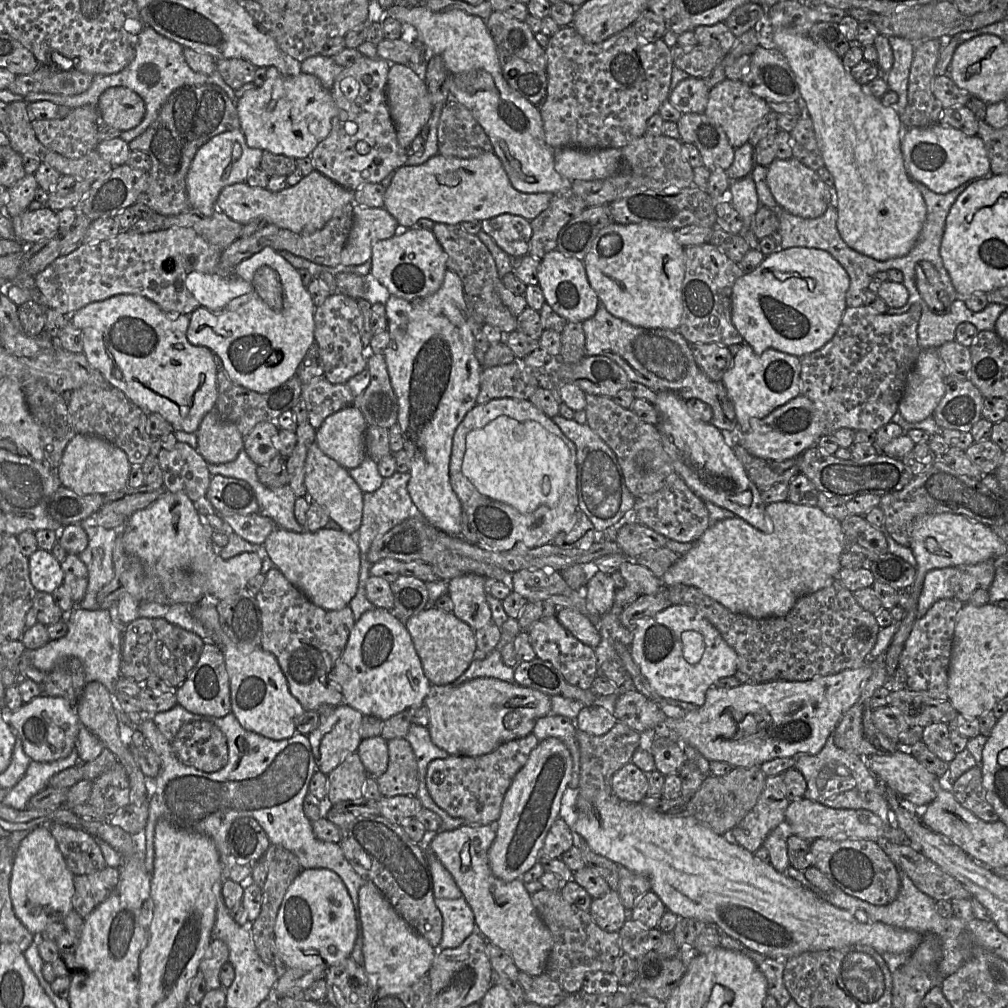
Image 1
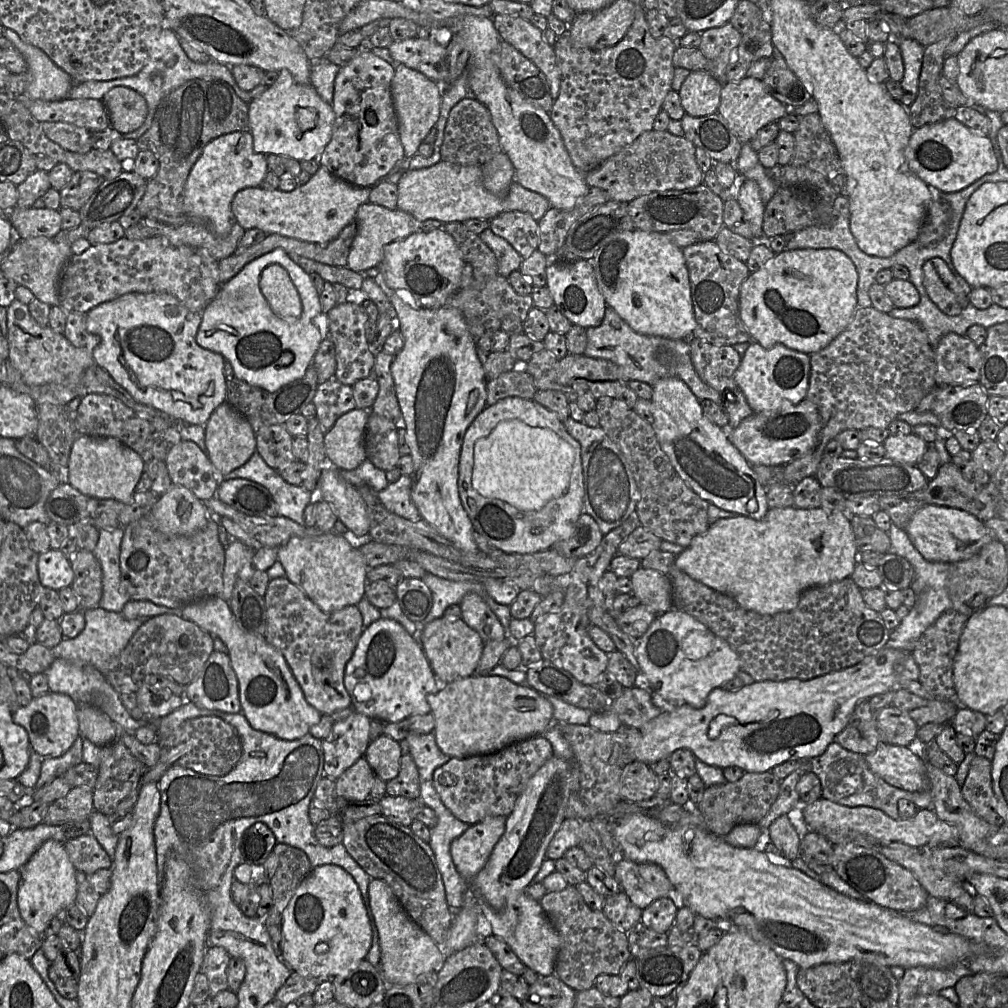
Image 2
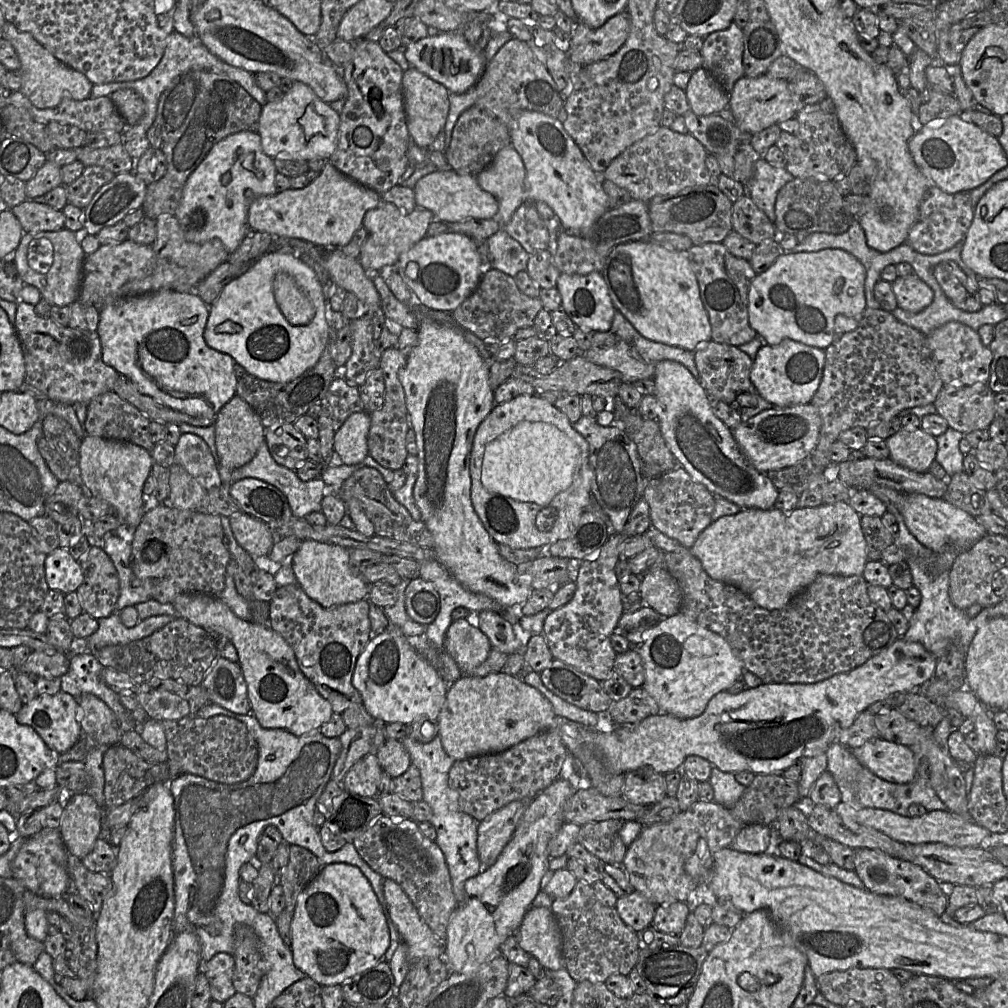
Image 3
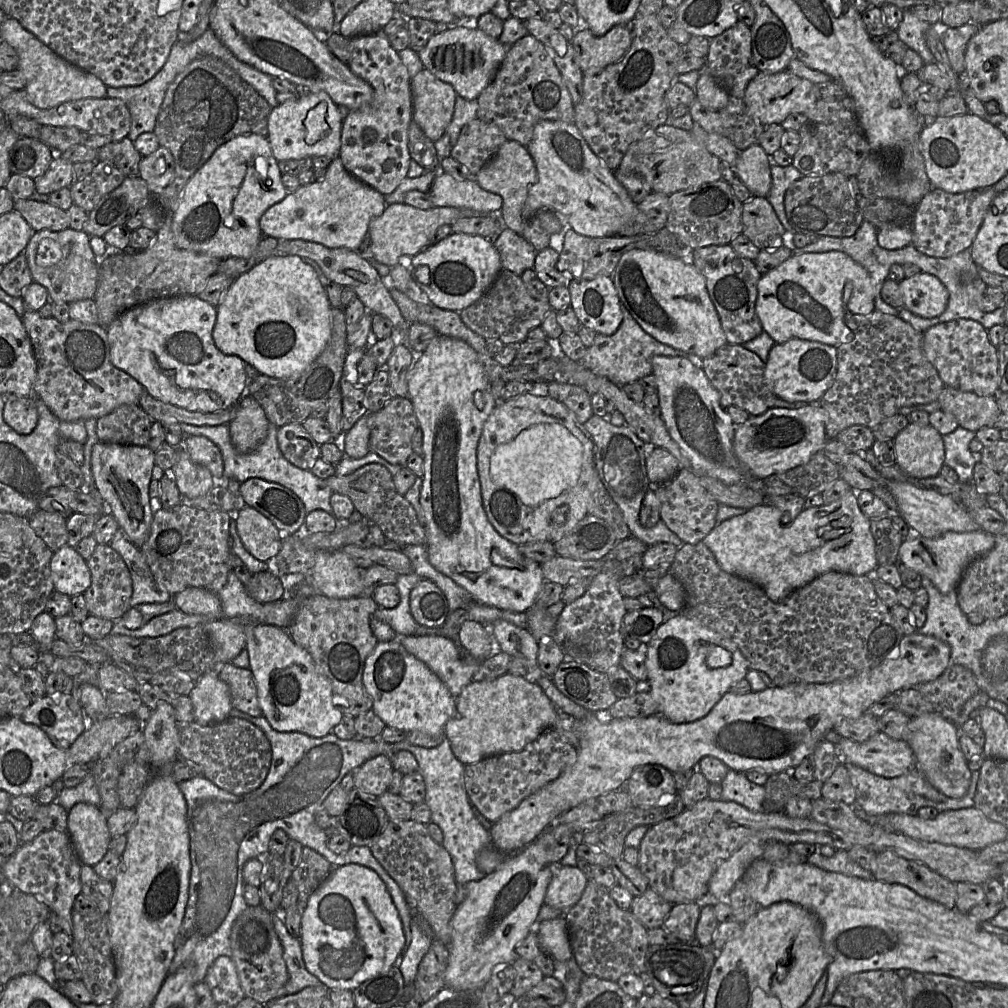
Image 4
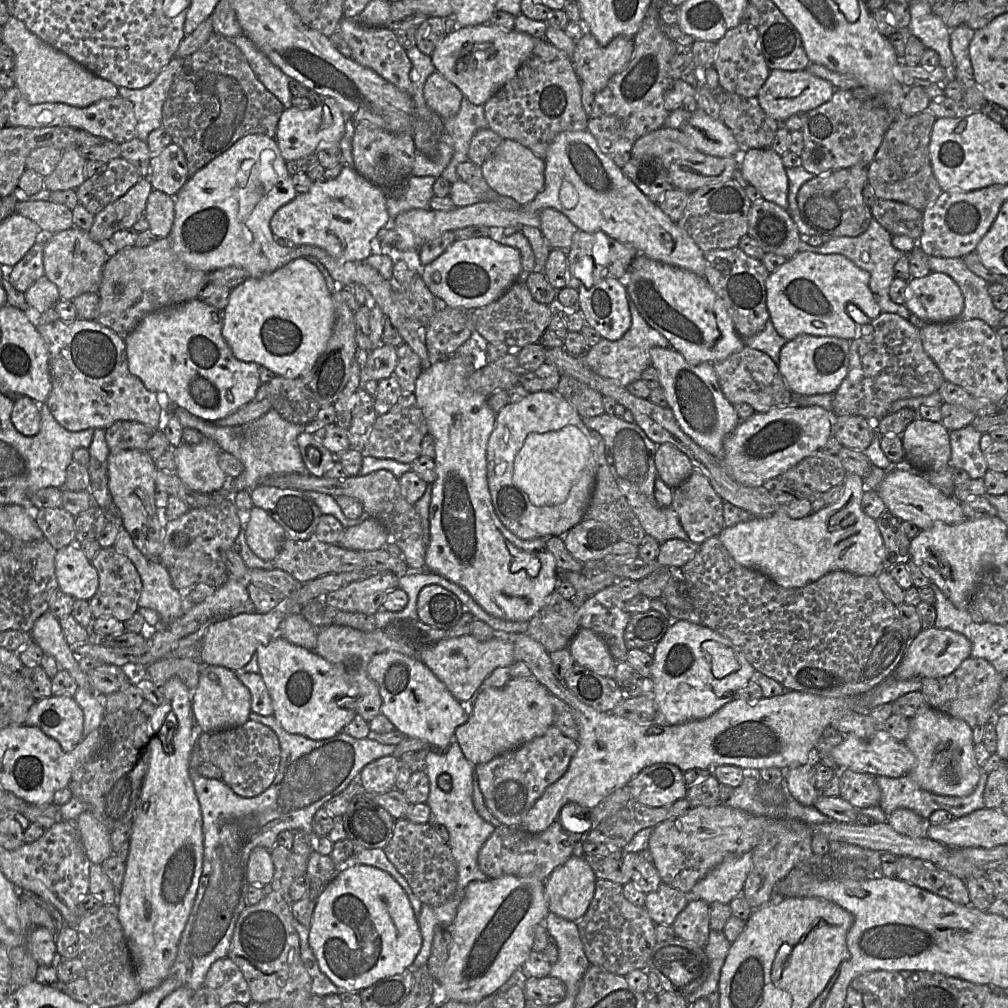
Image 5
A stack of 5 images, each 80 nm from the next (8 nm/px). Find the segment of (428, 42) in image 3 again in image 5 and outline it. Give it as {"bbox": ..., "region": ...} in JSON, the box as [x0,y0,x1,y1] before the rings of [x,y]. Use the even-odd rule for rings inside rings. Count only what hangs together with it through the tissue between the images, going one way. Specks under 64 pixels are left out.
{"bbox":[430,24,538,105],"region":[[[491,24],[460,27],[447,33],[430,55],[437,72],[457,86],[472,104],[484,105],[507,81],[512,79],[528,59],[538,39],[515,30],[503,31]]]}

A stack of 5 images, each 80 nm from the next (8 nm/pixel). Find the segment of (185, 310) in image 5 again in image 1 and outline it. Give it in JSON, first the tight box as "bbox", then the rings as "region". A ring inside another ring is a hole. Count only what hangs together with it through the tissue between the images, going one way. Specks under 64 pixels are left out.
{"bbox":[68,294,217,432],"region":[[[119,294],[92,302],[68,316],[81,330],[83,353],[92,367],[135,405],[147,413],[160,414],[175,430],[196,432],[205,415],[217,400],[217,366],[215,354],[204,346],[191,344],[186,336],[188,314],[170,314],[156,303],[139,295]]]}

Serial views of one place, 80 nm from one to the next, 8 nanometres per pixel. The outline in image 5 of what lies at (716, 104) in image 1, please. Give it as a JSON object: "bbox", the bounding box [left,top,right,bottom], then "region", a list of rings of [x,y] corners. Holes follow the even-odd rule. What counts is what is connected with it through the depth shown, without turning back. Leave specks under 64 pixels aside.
{"bbox":[756,70,836,122],"region":[[[771,70],[765,83],[759,89],[756,98],[761,108],[772,118],[783,122],[797,112],[808,112],[829,101],[836,88],[834,85],[805,70]]]}

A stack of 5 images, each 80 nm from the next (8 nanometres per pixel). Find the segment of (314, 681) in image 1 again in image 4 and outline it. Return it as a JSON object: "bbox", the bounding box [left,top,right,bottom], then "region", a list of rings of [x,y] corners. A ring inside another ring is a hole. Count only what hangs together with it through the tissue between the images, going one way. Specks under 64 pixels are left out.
{"bbox":[287,595,378,717],"region":[[[315,595],[301,602],[287,627],[291,639],[311,655],[317,668],[329,679],[333,704],[344,715],[356,717],[373,707],[373,699],[363,685],[363,671],[367,657],[378,643],[370,627],[377,607],[372,597],[331,599]]]}

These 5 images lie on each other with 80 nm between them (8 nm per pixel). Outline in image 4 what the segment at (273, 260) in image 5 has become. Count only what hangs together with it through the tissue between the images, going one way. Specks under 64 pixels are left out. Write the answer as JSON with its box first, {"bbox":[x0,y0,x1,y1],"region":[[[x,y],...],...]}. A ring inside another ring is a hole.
{"bbox":[171,133,410,347],"region":[[[254,133],[244,134],[219,146],[188,180],[179,204],[171,216],[171,227],[177,245],[182,249],[220,260],[228,257],[250,258],[263,237],[259,225],[261,216],[288,194],[281,178],[278,161],[266,137]],[[302,239],[278,240],[278,244],[273,250],[273,256],[290,255],[313,259],[319,264],[329,280],[343,287],[352,288],[357,298],[366,306],[369,312],[383,315],[391,321],[393,327],[400,331],[400,344],[408,347],[407,332],[410,323],[401,314],[399,307],[391,296],[390,290],[385,285],[384,278],[381,277],[367,259],[360,255],[359,251],[346,248],[330,248],[320,243]]]}

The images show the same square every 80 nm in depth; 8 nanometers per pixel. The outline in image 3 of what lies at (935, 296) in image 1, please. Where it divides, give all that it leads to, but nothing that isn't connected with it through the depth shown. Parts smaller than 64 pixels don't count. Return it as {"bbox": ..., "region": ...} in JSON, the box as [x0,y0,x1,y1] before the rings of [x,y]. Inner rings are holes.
{"bbox":[934,261,983,312],"region":[[[951,261],[940,262],[934,268],[934,276],[946,297],[956,308],[967,312],[974,312],[982,309],[983,305],[978,295],[978,290],[980,288],[979,278],[965,264],[959,264],[959,266],[957,266]]]}

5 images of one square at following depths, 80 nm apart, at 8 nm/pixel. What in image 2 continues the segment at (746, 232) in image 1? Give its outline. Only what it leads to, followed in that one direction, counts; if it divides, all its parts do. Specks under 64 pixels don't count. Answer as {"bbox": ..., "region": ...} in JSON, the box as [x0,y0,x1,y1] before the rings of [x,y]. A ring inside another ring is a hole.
{"bbox":[737,175,765,245],"region":[[[737,175],[738,195],[737,202],[742,208],[747,221],[750,223],[754,245],[762,244],[761,237],[765,205],[761,200],[758,184],[751,179],[745,179],[744,175]]]}

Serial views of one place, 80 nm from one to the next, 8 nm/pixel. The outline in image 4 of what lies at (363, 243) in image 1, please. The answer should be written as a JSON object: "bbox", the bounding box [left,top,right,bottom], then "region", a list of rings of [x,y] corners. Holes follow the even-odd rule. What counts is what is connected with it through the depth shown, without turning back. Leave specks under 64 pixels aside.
{"bbox":[369,203,499,267],"region":[[[404,203],[387,205],[384,212],[369,223],[370,257],[387,266],[393,267],[401,256],[414,256],[427,248],[437,229],[442,225],[452,225],[457,220],[469,215],[493,215],[499,213],[476,214],[472,211],[454,207],[433,207],[418,209]]]}

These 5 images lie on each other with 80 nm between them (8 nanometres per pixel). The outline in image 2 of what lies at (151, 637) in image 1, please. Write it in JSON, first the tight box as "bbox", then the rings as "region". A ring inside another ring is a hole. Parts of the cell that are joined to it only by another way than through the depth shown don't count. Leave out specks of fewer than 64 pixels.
{"bbox":[118,615,214,686],"region":[[[176,615],[148,618],[135,632],[119,657],[118,669],[137,683],[147,675],[162,675],[182,686],[190,684],[214,651],[214,637],[195,623]]]}

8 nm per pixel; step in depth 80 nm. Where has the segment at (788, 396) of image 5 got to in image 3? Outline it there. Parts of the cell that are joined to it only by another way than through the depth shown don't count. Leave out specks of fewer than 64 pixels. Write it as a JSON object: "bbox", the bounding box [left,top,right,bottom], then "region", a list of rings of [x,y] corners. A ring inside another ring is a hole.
{"bbox":[694,341,772,421],"region":[[[714,341],[700,344],[694,350],[694,361],[699,375],[699,382],[711,400],[721,401],[736,410],[742,421],[772,408],[772,404],[762,398],[750,380],[753,358],[732,346]]]}

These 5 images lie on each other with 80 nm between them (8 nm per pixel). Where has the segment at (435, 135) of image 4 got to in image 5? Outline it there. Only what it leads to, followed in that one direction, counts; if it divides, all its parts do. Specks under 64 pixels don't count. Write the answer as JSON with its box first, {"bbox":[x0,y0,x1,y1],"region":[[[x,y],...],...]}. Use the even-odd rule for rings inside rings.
{"bbox":[423,71,463,121],"region":[[[437,71],[427,78],[423,94],[428,107],[442,121],[458,112],[463,98],[460,89]]]}

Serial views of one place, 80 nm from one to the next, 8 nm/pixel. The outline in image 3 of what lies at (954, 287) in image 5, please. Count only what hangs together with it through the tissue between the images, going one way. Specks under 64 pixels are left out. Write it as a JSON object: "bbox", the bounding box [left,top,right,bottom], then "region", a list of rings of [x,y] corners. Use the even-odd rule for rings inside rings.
{"bbox":[892,273,934,312],"region":[[[915,273],[897,277],[892,282],[898,307],[911,312],[921,312],[933,301],[934,292]]]}

